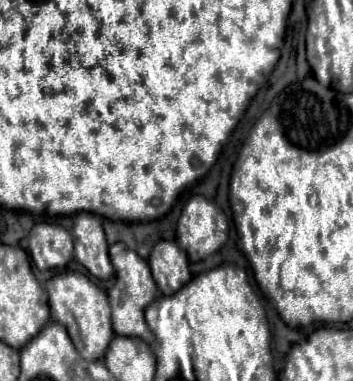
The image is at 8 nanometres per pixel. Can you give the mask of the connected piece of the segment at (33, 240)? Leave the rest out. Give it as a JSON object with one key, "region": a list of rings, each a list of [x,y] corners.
{"region":[[[40,222],[28,234],[30,256],[38,270],[62,268],[72,258],[72,236],[61,225]]]}

